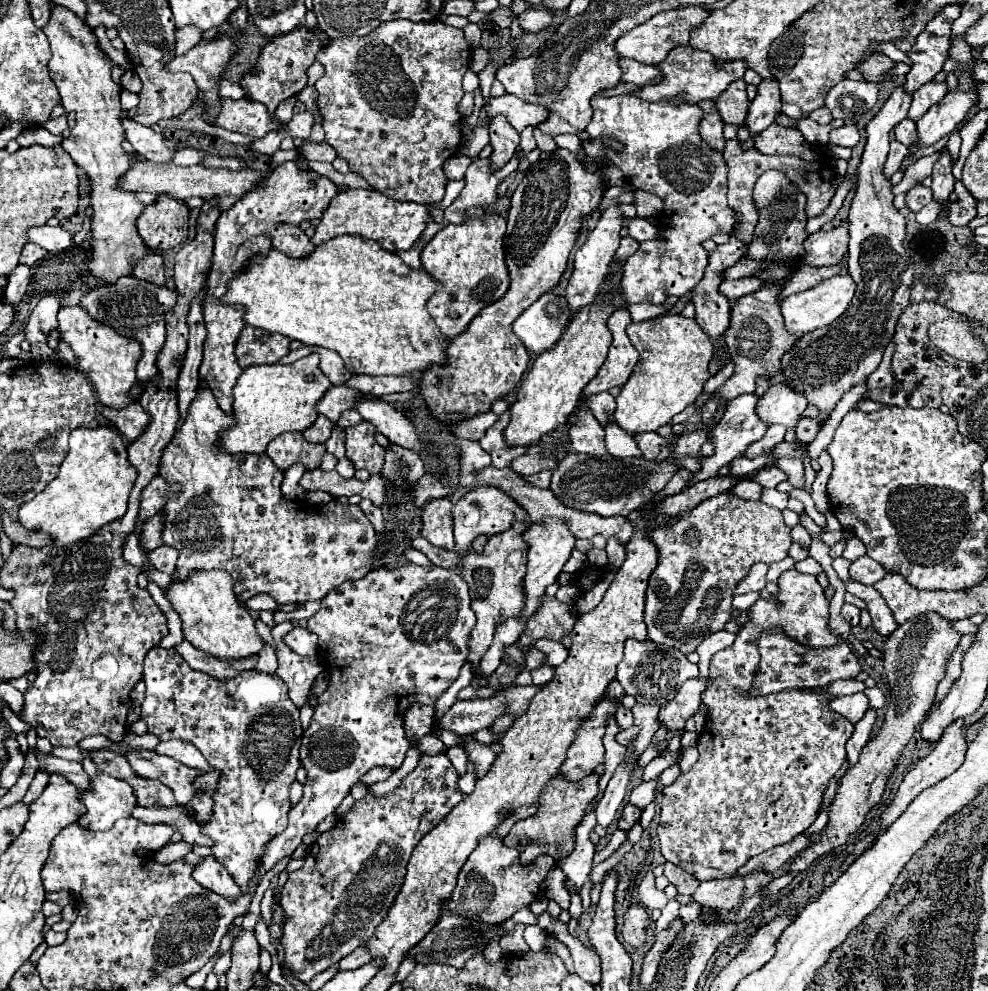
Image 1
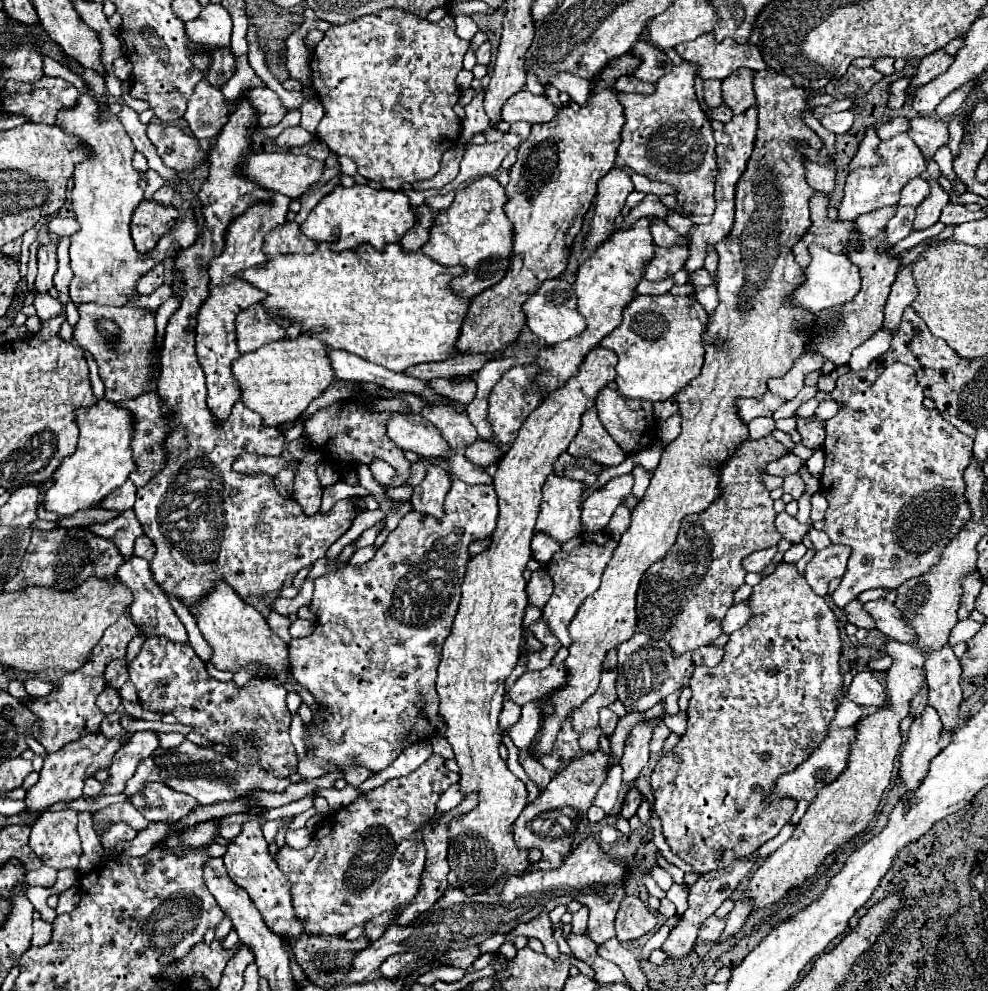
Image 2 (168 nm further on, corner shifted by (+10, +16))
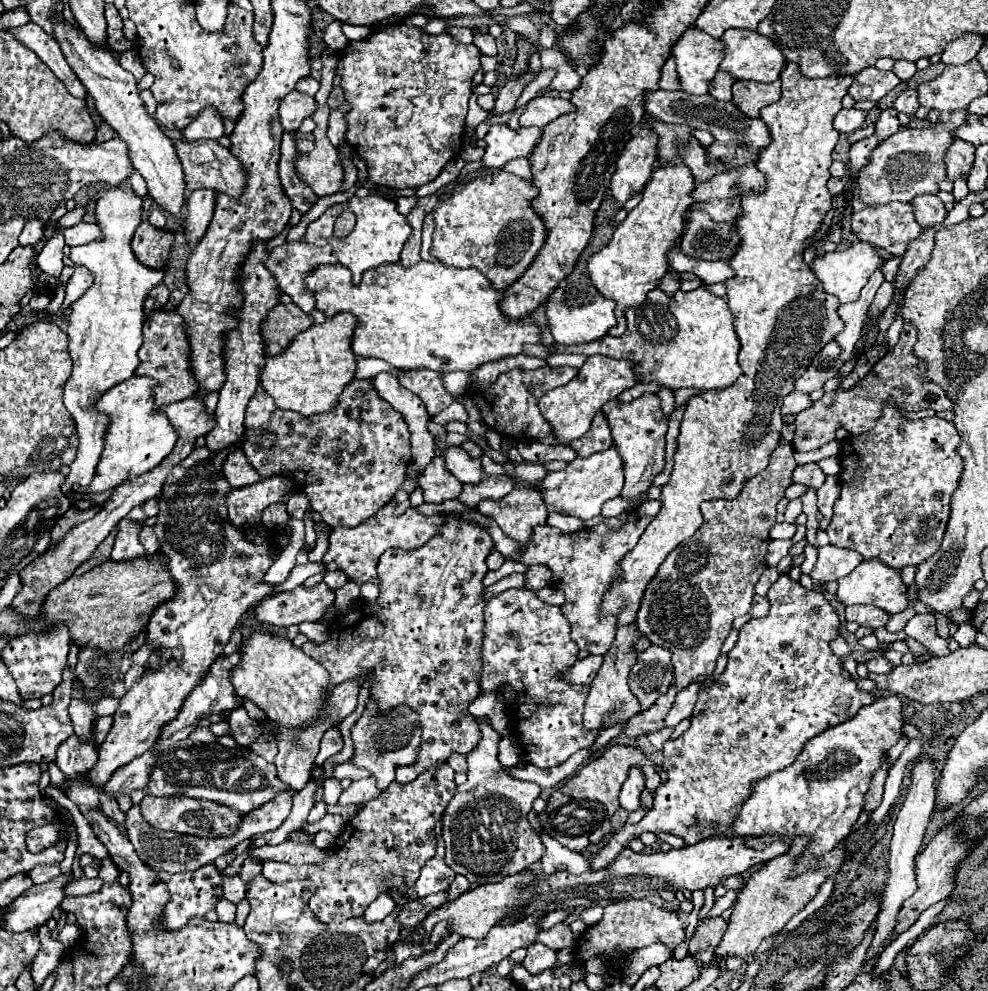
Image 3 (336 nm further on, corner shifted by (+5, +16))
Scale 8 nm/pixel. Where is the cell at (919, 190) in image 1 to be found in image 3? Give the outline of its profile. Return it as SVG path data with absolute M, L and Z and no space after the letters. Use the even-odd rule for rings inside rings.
M919 196L919 200L913 200L911 204L915 208L917 222L923 230L935 228L947 218L947 210L937 196Z

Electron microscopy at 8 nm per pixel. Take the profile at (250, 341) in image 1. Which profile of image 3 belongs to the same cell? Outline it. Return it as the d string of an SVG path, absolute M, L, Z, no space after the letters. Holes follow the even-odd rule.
M277 304L263 322L263 338L267 340L267 356L283 352L297 334L313 326L313 318L291 304Z

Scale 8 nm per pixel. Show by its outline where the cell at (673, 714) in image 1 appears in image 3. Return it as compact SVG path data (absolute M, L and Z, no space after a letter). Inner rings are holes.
M633 768L629 772L627 782L621 786L621 792L619 792L619 804L621 804L621 808L625 808L627 812L635 812L641 806L639 804L639 796L641 796L643 790L645 790L643 772L639 772L639 768Z

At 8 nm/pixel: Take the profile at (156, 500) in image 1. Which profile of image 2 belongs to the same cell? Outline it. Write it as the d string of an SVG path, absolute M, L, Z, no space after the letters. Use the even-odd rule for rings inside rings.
M128 478L122 488L114 490L104 502L102 502L102 508L108 508L108 510L116 510L116 512L124 512L124 510L130 510L136 502L136 486L134 482Z

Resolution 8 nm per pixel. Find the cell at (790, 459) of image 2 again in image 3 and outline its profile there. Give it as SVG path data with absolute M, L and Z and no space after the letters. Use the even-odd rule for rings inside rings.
M805 464L805 466L797 466L795 468L795 476L793 480L797 484L805 484L809 488L821 488L823 482L825 482L825 474L823 470L817 466L817 464Z

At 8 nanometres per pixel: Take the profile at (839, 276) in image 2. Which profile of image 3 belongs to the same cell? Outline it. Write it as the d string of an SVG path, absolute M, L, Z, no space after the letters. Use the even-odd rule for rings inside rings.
M857 242L851 244L847 250L843 252L829 252L823 258L815 258L813 262L813 272L815 276L821 280L823 288L827 294L833 294L841 300L841 304L853 302L859 298L861 288L867 284L869 276L883 264L883 258L879 256L877 248L869 242Z

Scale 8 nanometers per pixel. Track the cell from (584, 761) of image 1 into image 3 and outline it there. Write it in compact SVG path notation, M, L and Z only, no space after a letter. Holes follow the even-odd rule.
M627 624L627 626L621 626L617 636L615 636L615 644L611 646L611 652L605 654L605 662L597 674L597 678L593 680L593 686L591 686L591 692L589 692L589 698L585 702L585 714L583 714L583 724L593 730L593 728L601 728L601 726L613 726L613 722L627 722L631 716L639 714L643 708L639 704L639 700L631 694L629 686L627 686L627 680L629 680L629 672L631 668L637 664L637 650L635 650L635 644L637 640L641 638L641 630L637 628L637 624ZM617 706L615 712L609 714L609 708Z

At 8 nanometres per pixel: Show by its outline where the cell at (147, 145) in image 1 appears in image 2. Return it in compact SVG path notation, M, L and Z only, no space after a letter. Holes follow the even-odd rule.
M148 124L148 138L156 146L164 164L178 172L198 168L202 164L204 150L198 146L198 140L178 126Z

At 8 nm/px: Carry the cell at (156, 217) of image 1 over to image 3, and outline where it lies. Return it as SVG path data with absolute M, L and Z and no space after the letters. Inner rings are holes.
M141 222L139 228L135 230L131 248L133 248L135 258L143 266L153 268L153 270L165 270L169 252L171 252L171 244L173 244L171 232L155 230L149 222Z

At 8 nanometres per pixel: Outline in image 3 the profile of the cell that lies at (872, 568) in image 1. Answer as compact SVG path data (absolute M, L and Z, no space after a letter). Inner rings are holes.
M823 546L819 548L819 558L817 564L811 572L811 578L815 580L839 580L843 576L847 576L853 568L857 568L857 564L863 558L859 556L859 552L855 550L847 550L847 548L837 548L837 546Z

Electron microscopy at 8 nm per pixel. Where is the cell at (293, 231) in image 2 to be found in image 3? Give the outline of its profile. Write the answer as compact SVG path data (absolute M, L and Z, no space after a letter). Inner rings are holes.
M297 240L297 242L285 242L283 246L277 246L267 262L265 262L265 268L275 276L277 280L277 286L281 292L285 292L287 296L291 296L291 300L303 310L303 312L313 312L315 310L315 296L313 292L307 288L307 284L303 282L305 276L309 276L313 270L317 270L321 264L337 264L337 256L333 252L333 248L329 244L325 246L309 246L305 240Z

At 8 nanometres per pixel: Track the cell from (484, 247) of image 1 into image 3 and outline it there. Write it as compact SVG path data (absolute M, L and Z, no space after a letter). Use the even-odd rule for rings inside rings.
M503 170L461 184L449 200L433 210L435 230L431 254L437 258L437 252L457 252L457 256L459 252L467 252L461 256L477 260L477 268L489 274L499 290L509 288L525 274L547 238L541 216L531 208L537 194L539 190L531 182Z

